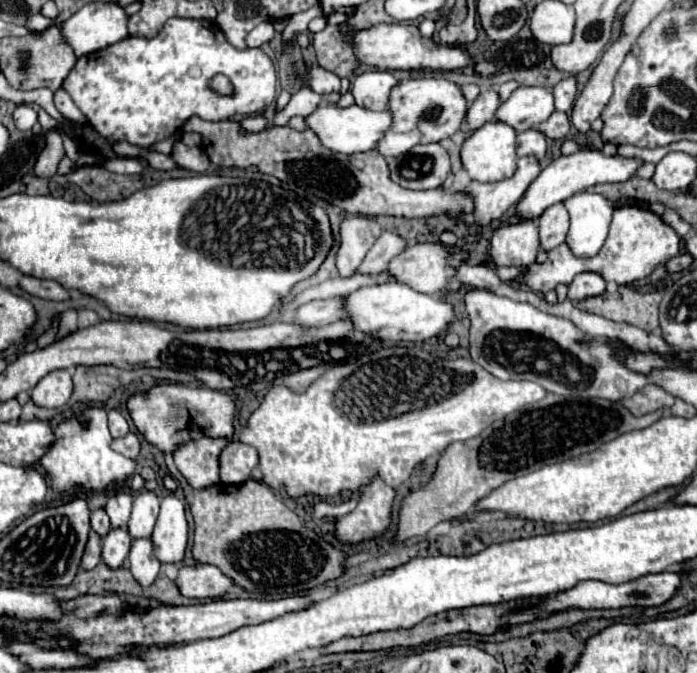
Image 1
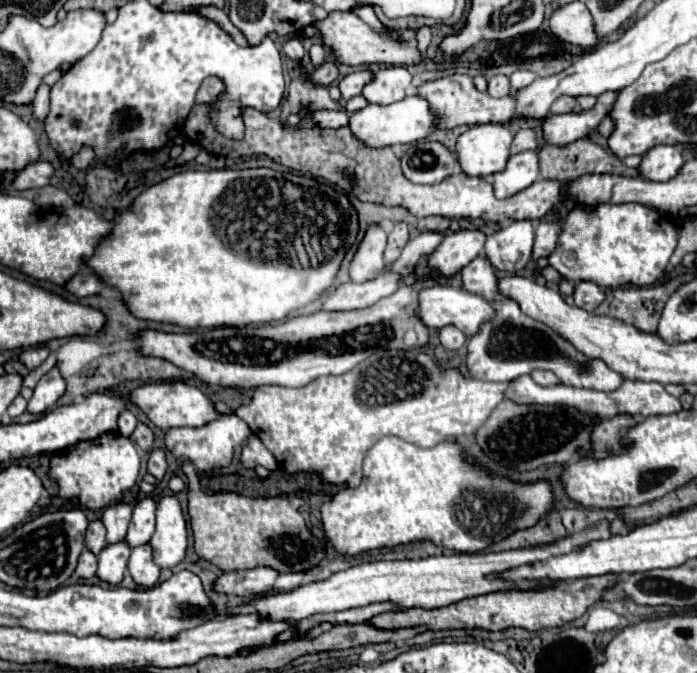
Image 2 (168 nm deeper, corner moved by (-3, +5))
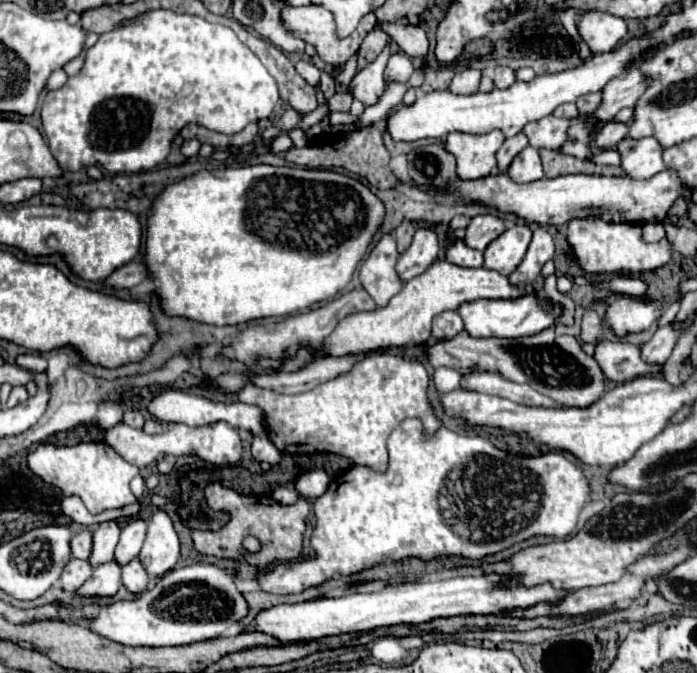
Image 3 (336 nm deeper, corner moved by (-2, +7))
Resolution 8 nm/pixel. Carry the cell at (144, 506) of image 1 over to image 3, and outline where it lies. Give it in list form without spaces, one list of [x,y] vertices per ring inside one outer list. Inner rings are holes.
[[[131,519],[129,525],[123,525],[119,545],[115,549],[115,561],[125,565],[127,561],[131,561],[131,557],[137,557],[143,547],[145,535],[147,535],[147,521],[145,519]]]

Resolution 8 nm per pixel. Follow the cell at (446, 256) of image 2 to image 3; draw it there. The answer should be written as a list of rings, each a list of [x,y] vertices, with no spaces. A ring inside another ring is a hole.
[[[477,215],[467,225],[467,233],[465,233],[463,241],[471,249],[485,251],[489,241],[497,239],[503,233],[503,229],[505,229],[505,221],[503,219],[499,219],[495,215]]]

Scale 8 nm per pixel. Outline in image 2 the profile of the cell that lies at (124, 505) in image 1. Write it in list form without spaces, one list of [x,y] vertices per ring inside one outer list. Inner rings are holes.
[[[116,503],[104,509],[102,513],[102,523],[106,527],[106,543],[118,543],[126,537],[128,523],[132,517],[132,509],[126,503]]]

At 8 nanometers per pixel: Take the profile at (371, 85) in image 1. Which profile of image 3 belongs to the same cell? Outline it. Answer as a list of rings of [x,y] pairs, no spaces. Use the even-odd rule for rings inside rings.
[[[395,53],[389,57],[383,77],[387,83],[407,83],[411,73],[413,73],[413,65],[411,65],[409,57],[403,53]]]

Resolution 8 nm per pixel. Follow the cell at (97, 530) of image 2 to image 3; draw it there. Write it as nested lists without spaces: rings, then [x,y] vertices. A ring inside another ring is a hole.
[[[83,529],[81,533],[77,533],[71,539],[71,553],[73,553],[73,557],[89,559],[91,549],[93,549],[93,533],[89,529]]]

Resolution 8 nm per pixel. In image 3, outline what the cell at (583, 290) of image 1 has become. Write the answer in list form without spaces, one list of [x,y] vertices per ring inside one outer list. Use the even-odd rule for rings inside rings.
[[[593,307],[585,309],[583,323],[581,323],[581,339],[587,343],[595,343],[599,339],[599,329],[601,329],[599,313]]]

